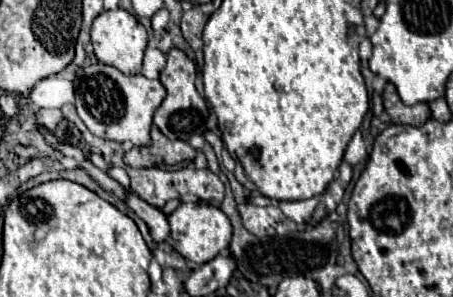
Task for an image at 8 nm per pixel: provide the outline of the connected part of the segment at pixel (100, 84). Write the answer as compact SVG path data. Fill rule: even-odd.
M103 63L87 65L75 79L75 109L87 129L103 139L131 141L133 145L149 145L149 129L153 123L153 111L165 99L165 87L159 81L151 81L143 75L123 75L119 69Z

